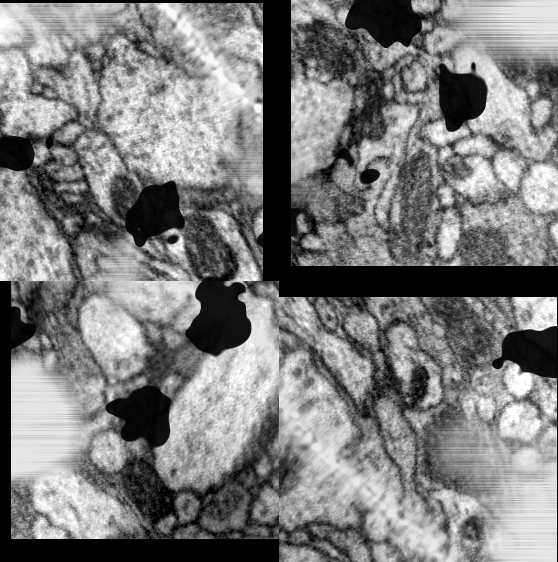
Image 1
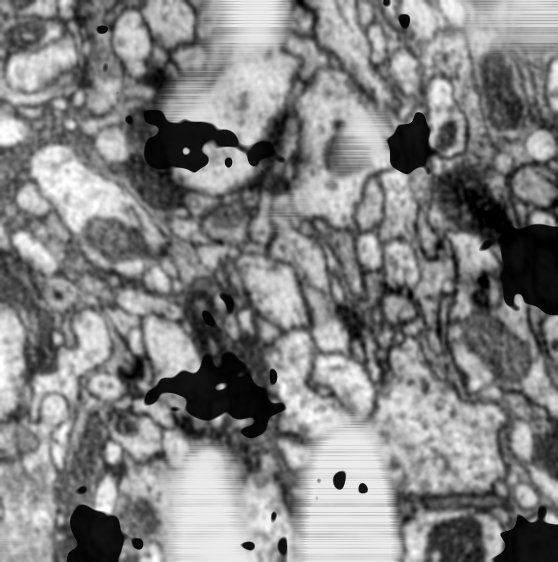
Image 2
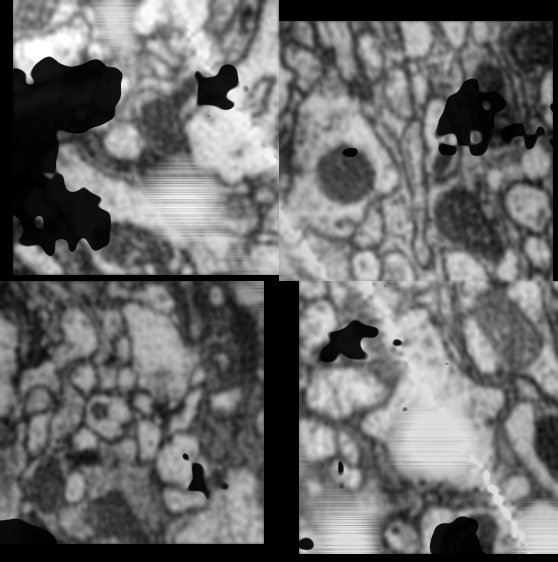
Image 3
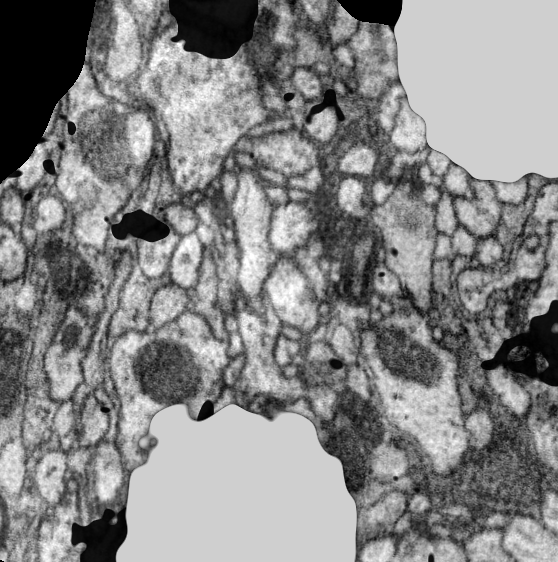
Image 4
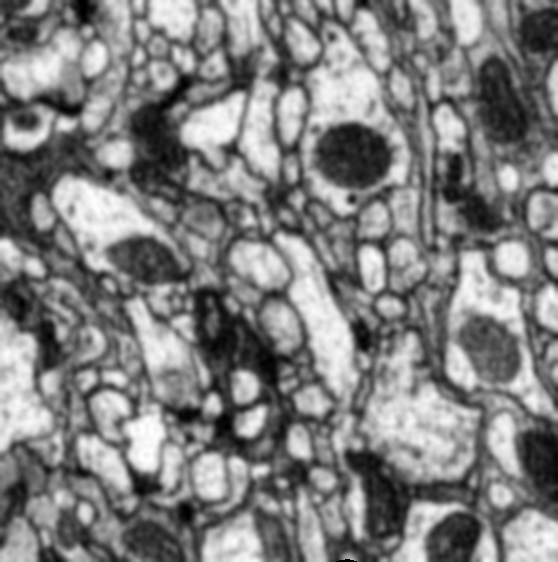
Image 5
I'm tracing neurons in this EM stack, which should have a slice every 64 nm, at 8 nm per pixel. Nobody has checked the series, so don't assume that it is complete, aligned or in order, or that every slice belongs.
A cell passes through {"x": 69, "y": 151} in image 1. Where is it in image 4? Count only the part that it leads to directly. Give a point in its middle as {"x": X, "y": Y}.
{"x": 296, "y": 109}

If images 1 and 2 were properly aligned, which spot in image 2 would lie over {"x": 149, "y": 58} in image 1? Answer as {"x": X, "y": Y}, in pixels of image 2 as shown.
{"x": 432, "y": 374}

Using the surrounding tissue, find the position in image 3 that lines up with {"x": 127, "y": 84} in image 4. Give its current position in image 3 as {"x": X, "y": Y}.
{"x": 506, "y": 396}

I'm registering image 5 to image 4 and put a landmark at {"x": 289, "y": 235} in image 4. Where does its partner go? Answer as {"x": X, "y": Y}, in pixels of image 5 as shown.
{"x": 286, "y": 328}

